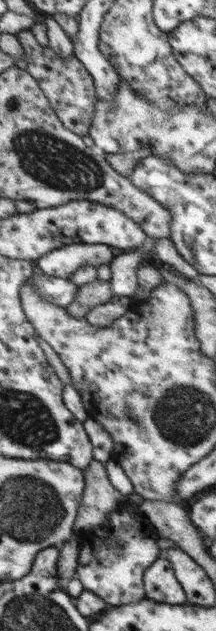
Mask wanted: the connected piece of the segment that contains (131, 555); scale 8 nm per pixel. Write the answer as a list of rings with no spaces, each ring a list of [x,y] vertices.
[[[140,508],[112,509],[112,513],[108,513],[108,517],[102,524],[79,535],[83,546],[79,549],[79,562],[75,569],[75,576],[80,578],[85,590],[100,596],[110,607],[128,605],[146,597],[142,579],[144,570],[160,557],[162,550],[156,543],[158,536],[153,529],[153,525],[149,523],[148,517],[140,511]]]

